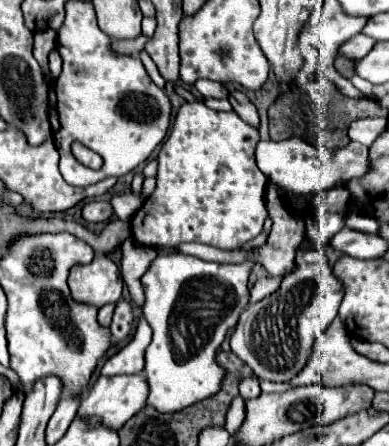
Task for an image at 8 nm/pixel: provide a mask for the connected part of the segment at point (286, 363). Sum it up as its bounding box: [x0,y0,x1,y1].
[230,248,342,382]

